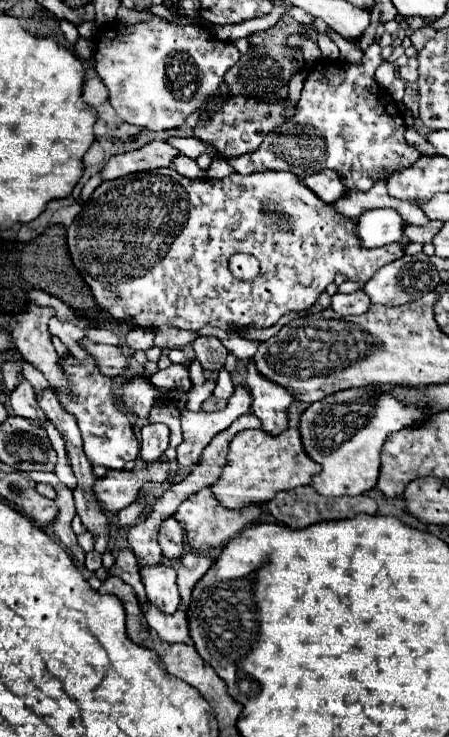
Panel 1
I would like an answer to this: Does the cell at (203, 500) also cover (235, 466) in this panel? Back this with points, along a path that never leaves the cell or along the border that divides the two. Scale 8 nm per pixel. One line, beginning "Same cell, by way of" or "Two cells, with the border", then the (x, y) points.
Two cells, with the border (210, 487), (213, 496), (220, 502), (220, 505), (229, 510), (246, 509), (246, 507), (252, 505), (263, 508)

